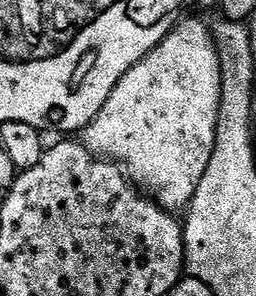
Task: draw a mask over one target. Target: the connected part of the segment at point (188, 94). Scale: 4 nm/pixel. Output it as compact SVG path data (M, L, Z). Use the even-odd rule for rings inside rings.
M193 17L187 18L186 21L178 20L173 28L169 30L169 34L149 54L143 59L139 59L139 63L135 63L135 67L131 67L131 71L127 71L127 75L123 75L123 79L119 79L119 83L115 87L115 91L111 91L107 103L103 103L103 111L99 111L99 115L95 115L92 123L83 130L83 144L85 149L89 153L92 153L93 156L108 159L114 163L120 163L123 166L124 172L142 190L145 190L154 198L178 197L181 203L185 203L195 195L195 191L207 171L207 163L211 159L213 148L217 142L217 120L219 119L220 106L221 60L217 54L217 44L213 42L213 34L210 26L208 24L205 26L203 22L196 21Z

